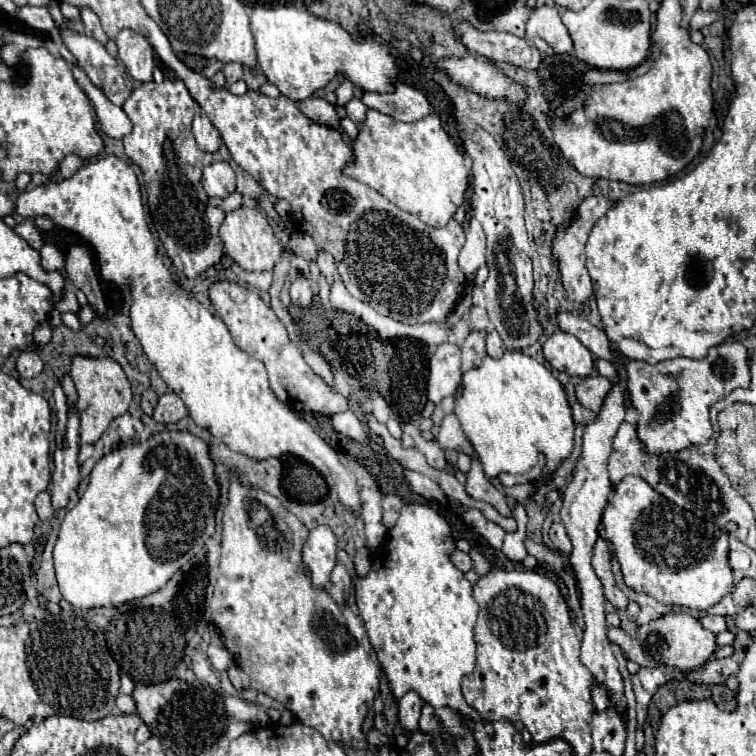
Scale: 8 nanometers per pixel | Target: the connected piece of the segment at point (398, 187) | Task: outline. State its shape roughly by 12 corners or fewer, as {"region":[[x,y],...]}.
{"region":[[368,110],[344,174],[428,226],[468,188],[436,114]]}

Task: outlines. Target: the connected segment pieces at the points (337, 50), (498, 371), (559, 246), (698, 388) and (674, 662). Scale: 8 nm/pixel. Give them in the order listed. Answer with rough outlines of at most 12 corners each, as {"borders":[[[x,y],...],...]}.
{"borders":[[[306,7],[254,8],[260,70],[294,102],[336,74],[394,92],[410,40],[356,38]],[[522,352],[462,376],[454,414],[486,478],[526,504],[541,479],[504,486],[544,454],[570,456],[564,386]],[[586,198],[578,218],[554,236],[554,256],[568,296],[592,296],[584,244],[592,226],[614,206]],[[740,342],[702,360],[620,358],[650,454],[712,436],[708,408],[750,384]],[[688,612],[638,628],[650,656],[694,672],[716,652],[716,634]]]}

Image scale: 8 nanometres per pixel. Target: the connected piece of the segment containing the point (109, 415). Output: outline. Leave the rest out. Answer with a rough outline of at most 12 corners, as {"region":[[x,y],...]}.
{"region":[[74,356],[80,440],[94,444],[130,402],[112,358]]}

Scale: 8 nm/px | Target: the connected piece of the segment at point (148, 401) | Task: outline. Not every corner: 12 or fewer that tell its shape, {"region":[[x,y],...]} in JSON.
{"region":[[152,388],[142,394],[142,410],[152,414],[158,394]]}

